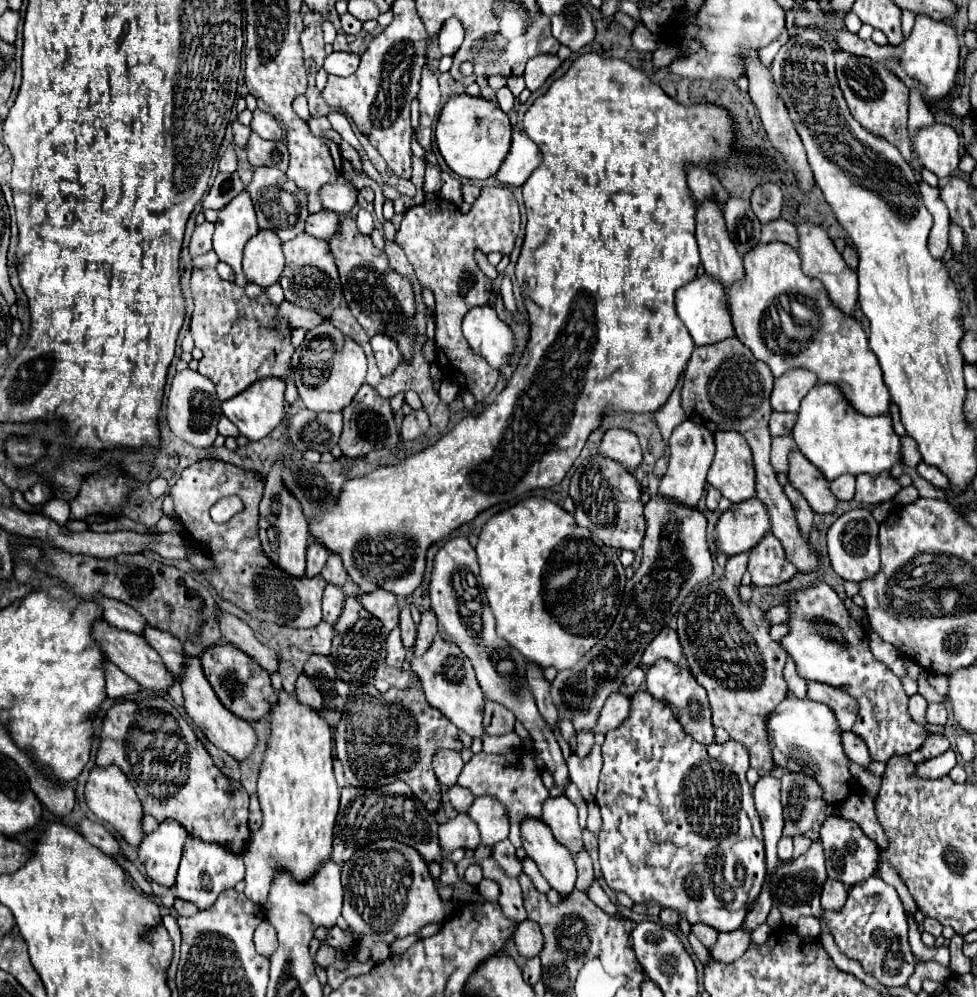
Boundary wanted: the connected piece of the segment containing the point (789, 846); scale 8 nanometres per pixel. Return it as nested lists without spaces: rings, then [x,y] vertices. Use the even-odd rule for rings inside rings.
[[[781,836],[779,840],[779,858],[789,860],[793,856],[793,838],[791,836]]]

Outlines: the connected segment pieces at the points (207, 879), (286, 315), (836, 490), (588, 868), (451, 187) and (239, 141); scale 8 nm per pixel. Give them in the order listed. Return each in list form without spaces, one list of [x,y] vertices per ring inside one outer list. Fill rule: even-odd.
[[[187,836],[185,846],[183,846],[183,858],[181,858],[179,872],[177,872],[175,892],[177,892],[177,898],[195,902],[203,910],[215,904],[217,896],[223,890],[233,888],[239,880],[243,880],[243,876],[245,876],[243,860],[237,858],[233,852],[229,852],[225,846],[199,840],[195,836]]]
[[[283,302],[279,308],[277,308],[277,318],[287,322],[287,326],[293,326],[293,328],[315,328],[315,324],[321,324],[321,316],[311,310],[311,308],[301,308],[297,304],[291,304],[291,302]]]
[[[839,476],[829,484],[829,488],[837,500],[853,500],[855,476]]]
[[[581,848],[581,852],[577,856],[573,856],[573,860],[575,860],[575,866],[577,866],[577,882],[575,882],[575,888],[581,890],[581,892],[585,892],[585,888],[595,880],[591,858],[589,858],[587,850]]]
[[[443,172],[443,174],[441,174],[441,180],[443,180],[443,186],[441,186],[439,198],[449,200],[449,202],[453,202],[455,206],[461,206],[461,204],[463,204],[461,180],[459,180],[459,178],[455,178],[451,172]]]
[[[233,122],[232,128],[233,136],[235,136],[235,144],[237,144],[239,148],[243,148],[243,146],[247,144],[247,138],[249,138],[249,134],[251,134],[251,128],[247,128],[247,126],[243,126],[243,124],[239,122]]]

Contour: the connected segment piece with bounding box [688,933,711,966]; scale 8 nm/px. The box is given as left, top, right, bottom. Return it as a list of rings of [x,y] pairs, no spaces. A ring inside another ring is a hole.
[[[691,933],[688,937],[688,940],[692,946],[694,953],[697,955],[703,966],[707,965],[710,959],[710,952],[701,944],[697,937]]]

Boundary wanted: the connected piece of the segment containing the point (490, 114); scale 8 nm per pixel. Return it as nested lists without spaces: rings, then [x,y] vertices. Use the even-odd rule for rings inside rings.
[[[453,96],[441,110],[435,140],[447,166],[467,180],[487,180],[495,176],[511,148],[511,122],[509,116],[491,100],[481,96]]]

